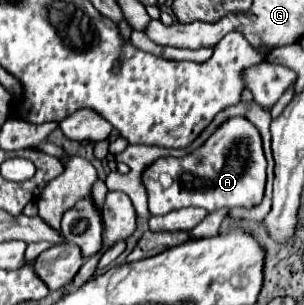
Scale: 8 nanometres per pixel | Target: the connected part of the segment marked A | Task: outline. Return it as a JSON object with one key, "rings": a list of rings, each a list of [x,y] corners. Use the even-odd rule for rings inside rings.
{"rings":[[[242,116],[228,118],[216,132],[194,152],[184,158],[158,158],[144,174],[142,182],[148,192],[148,206],[154,216],[164,216],[172,210],[198,206],[208,212],[220,208],[254,208],[262,202],[266,184],[266,158],[262,138],[252,122]],[[192,194],[198,194],[198,200]]]}

